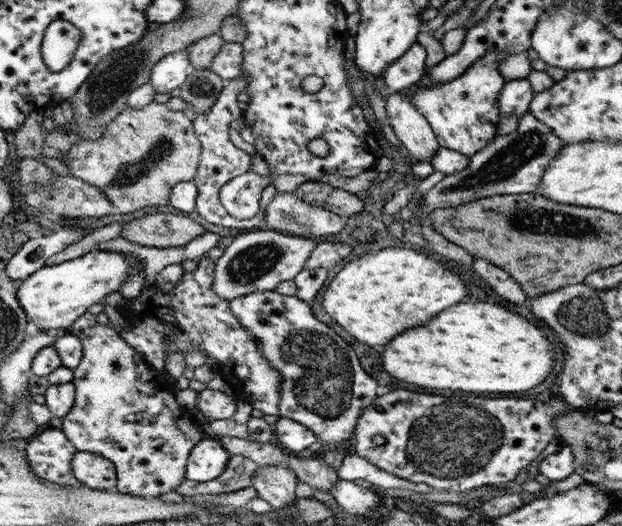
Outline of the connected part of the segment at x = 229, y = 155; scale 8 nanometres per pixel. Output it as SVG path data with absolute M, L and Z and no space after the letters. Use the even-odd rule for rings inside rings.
M242 71L242 74L247 76L245 83L241 81L240 76L224 82L222 89L219 91L215 102L209 107L209 110L205 112L205 114L199 113L191 117L194 133L196 134L197 140L200 142L200 157L195 178L193 178L192 182L195 184L198 193L197 197L195 197L194 210L197 216L216 226L252 230L257 229L257 225L265 217L264 209L265 206L269 204L269 198L273 198L275 193L278 192L273 185L267 185L267 187L261 189L258 201L259 211L257 211L255 217L248 220L232 218L229 213L221 207L218 198L218 192L225 182L237 176L253 174L253 172L249 170L249 166L251 166L251 155L235 147L231 141L229 141L229 137L227 137L228 124L234 121L240 123L242 118L243 110L237 107L237 99L235 99L235 97L237 96L237 92L244 92L244 88L250 79L250 76L248 76L246 72Z

